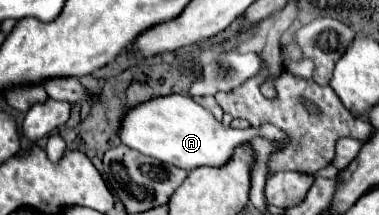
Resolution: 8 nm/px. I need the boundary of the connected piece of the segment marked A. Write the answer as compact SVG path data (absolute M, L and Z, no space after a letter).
M166 95L144 105L134 107L122 121L120 139L124 145L140 151L142 155L154 157L162 163L192 171L196 167L220 167L226 165L236 149L250 137L262 137L270 141L286 141L286 134L277 127L266 124L260 128L232 129L224 127L208 109L198 105L186 95Z

